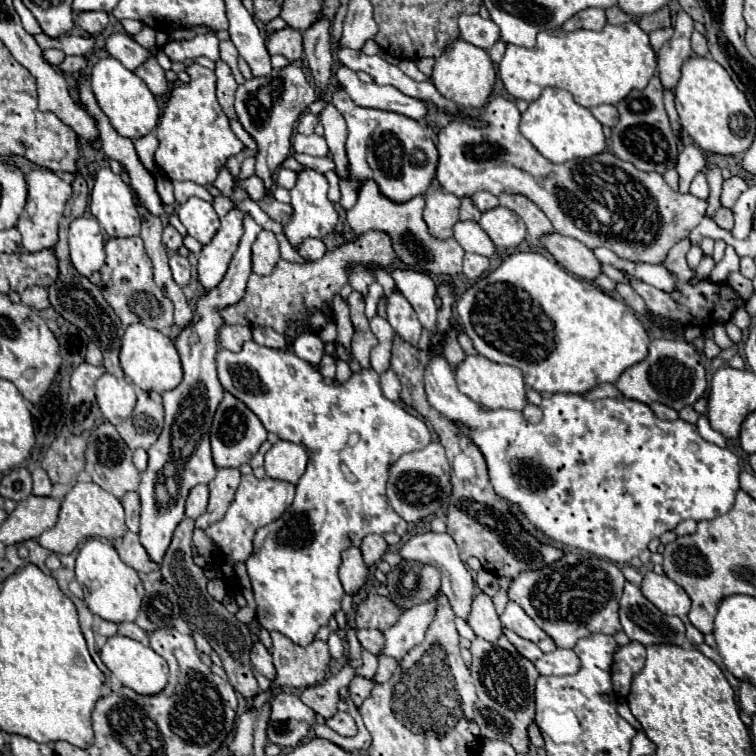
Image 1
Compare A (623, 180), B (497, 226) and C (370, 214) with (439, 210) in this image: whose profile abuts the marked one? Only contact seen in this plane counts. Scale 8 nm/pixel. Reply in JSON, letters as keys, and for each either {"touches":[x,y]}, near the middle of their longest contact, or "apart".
{"A":{"touches":[447,192]},"B":"apart","C":{"touches":[427,226]}}

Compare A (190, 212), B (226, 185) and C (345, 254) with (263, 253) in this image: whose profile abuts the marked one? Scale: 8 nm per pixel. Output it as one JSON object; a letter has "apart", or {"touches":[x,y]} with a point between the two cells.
{"A":"apart","B":"apart","C":{"touches":[267,274]}}

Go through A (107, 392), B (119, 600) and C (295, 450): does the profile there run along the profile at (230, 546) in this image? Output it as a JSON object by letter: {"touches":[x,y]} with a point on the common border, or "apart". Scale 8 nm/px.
{"A":"apart","B":"apart","C":{"touches":[281,479]}}

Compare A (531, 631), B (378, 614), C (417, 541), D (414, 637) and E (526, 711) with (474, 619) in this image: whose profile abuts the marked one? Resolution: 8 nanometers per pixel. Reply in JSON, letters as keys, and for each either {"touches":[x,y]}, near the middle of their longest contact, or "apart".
{"A":{"touches":[500,622]},"B":"apart","C":{"touches":[470,603]},"D":"apart","E":{"touches":[488,639]}}

